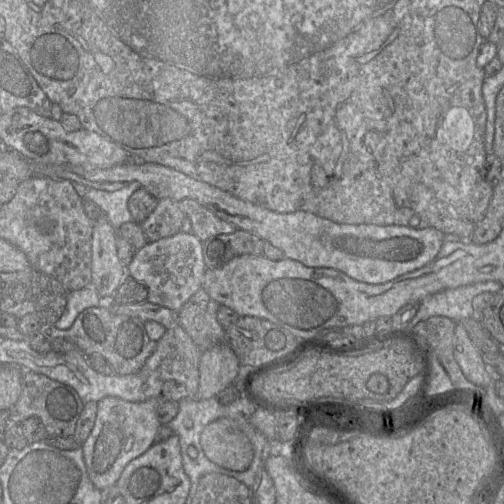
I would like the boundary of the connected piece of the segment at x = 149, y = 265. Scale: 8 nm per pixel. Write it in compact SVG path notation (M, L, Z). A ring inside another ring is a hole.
M179 233L148 242L136 251L127 266L127 273L148 289L147 301L179 312L183 305L200 289L207 268L204 263L202 241L193 233Z

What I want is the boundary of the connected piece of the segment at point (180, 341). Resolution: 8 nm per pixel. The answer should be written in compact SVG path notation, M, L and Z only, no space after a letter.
M180 325L166 329L166 332L156 342L155 348L142 368L137 372L144 378L156 378L161 381L173 380L183 384L188 397L196 397L199 387L199 362L202 351Z

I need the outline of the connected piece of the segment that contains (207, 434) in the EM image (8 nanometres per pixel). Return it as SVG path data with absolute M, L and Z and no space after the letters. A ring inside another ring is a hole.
M219 418L206 425L200 443L207 458L225 469L245 471L254 457L250 440L228 418Z

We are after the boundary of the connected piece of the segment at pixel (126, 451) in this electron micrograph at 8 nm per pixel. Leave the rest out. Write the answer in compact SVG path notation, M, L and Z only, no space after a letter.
M105 397L97 403L97 415L88 438L81 444L90 481L99 490L116 485L125 466L155 443L161 423L157 408L163 398L129 402Z

